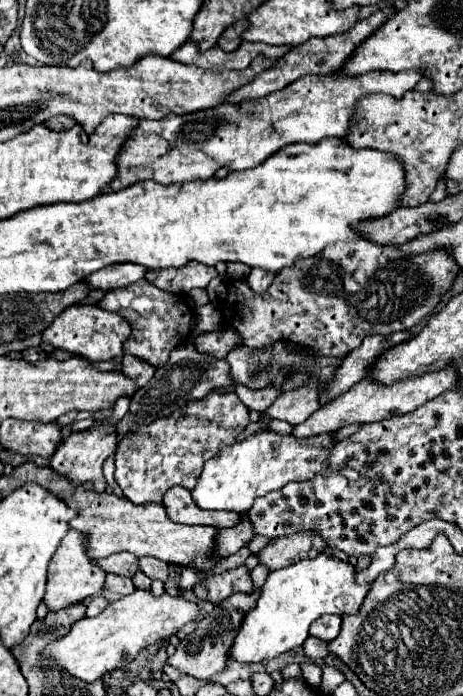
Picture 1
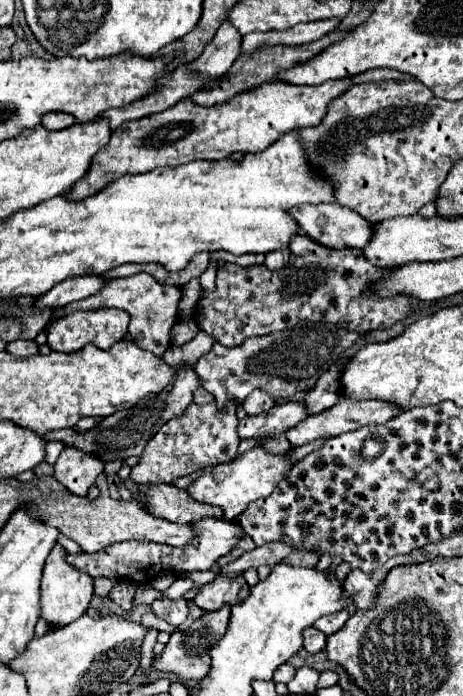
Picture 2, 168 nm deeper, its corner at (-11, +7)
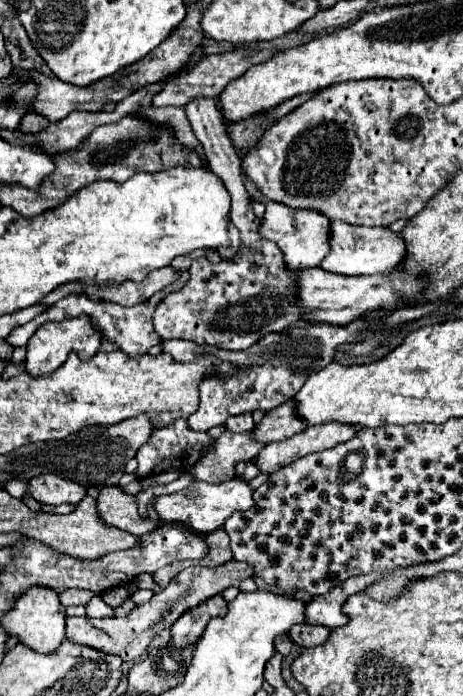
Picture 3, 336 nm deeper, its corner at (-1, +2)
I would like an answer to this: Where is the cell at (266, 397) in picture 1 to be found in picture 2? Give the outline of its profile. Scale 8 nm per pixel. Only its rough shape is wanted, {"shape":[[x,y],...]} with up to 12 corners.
{"shape":[[252,391],[242,403],[248,415],[266,413],[274,405],[266,391]]}

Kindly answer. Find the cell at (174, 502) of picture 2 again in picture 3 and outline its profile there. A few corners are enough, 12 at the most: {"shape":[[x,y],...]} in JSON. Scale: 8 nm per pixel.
{"shape":[[102,488],[96,508],[104,524],[142,536],[156,528],[140,518],[134,496]]}

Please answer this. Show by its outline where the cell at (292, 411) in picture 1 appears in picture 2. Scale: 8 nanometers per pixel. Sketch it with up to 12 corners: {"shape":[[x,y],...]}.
{"shape":[[302,401],[274,405],[244,417],[240,439],[286,433],[306,417]]}

